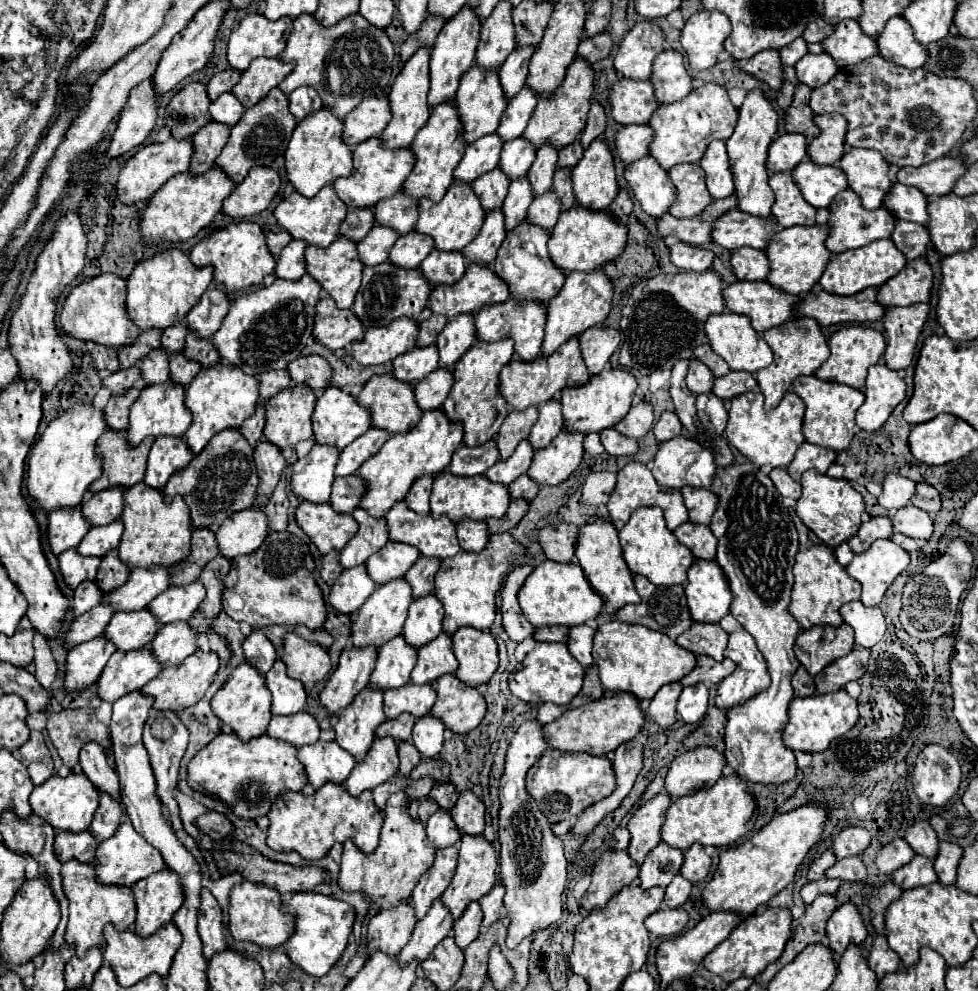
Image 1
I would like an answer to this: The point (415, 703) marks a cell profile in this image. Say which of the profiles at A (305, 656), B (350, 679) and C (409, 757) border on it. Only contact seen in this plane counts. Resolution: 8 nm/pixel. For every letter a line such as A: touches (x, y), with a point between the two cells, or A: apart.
A: apart
B: apart
C: apart

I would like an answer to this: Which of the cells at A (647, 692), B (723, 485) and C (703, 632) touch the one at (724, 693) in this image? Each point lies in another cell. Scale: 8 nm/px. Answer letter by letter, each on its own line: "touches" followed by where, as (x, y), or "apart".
A: apart
B: touches (766, 670)
C: touches (726, 646)

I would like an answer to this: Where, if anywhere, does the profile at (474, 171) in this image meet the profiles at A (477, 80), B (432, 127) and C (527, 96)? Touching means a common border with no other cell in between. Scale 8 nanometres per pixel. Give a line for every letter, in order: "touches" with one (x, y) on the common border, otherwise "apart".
A: touches (481, 137)
B: touches (458, 163)
C: touches (499, 137)

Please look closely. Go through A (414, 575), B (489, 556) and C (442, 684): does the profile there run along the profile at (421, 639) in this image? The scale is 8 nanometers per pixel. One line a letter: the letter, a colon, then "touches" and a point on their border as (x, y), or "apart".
A: touches (423, 597)
B: touches (442, 607)
C: apart

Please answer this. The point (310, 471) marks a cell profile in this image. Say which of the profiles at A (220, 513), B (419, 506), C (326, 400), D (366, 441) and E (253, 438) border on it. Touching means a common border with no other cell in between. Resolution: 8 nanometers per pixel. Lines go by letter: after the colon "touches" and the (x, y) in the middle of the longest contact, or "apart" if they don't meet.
A: apart
B: apart
C: touches (328, 446)
D: touches (336, 464)
E: apart

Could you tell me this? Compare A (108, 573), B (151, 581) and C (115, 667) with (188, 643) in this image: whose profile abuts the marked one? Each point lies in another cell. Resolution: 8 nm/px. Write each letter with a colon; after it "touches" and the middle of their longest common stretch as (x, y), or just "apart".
A: apart
B: apart
C: touches (154, 657)

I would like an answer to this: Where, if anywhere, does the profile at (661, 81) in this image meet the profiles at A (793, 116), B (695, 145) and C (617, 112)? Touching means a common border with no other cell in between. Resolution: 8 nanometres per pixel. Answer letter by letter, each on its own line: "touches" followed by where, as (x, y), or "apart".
A: apart
B: touches (678, 100)
C: touches (653, 91)

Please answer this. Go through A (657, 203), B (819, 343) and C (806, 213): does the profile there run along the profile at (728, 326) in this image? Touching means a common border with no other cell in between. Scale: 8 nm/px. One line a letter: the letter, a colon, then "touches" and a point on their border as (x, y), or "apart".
A: apart
B: touches (772, 354)
C: apart

